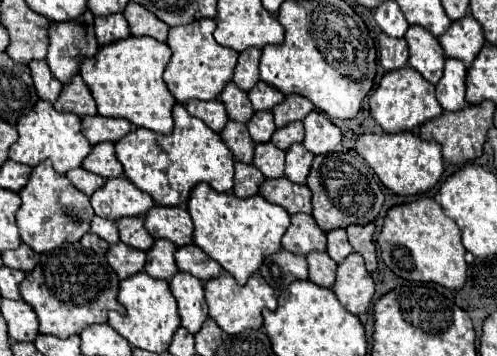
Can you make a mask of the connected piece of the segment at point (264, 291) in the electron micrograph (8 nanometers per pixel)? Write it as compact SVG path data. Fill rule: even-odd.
M222 272L214 280L204 282L204 296L208 304L208 316L216 320L216 324L226 332L226 334L240 334L248 328L260 328L262 326L262 308L274 310L276 308L276 294L266 284L260 272L254 272L250 280L240 286L228 272Z

